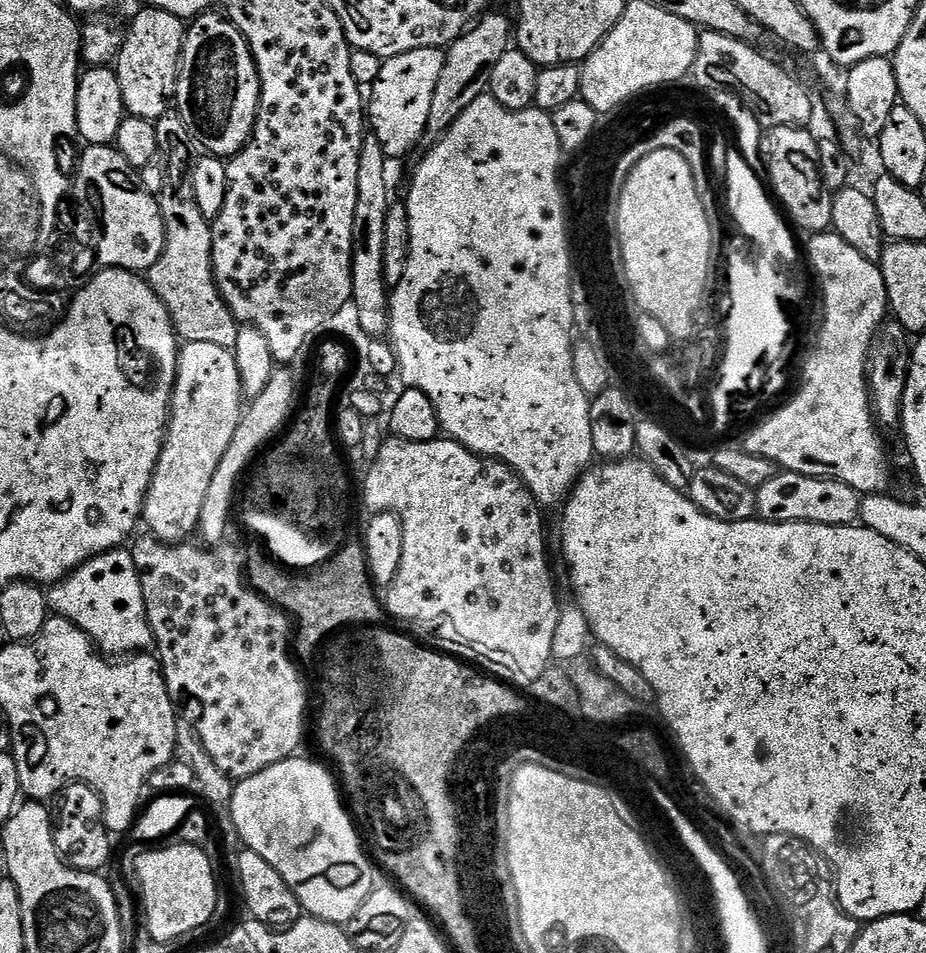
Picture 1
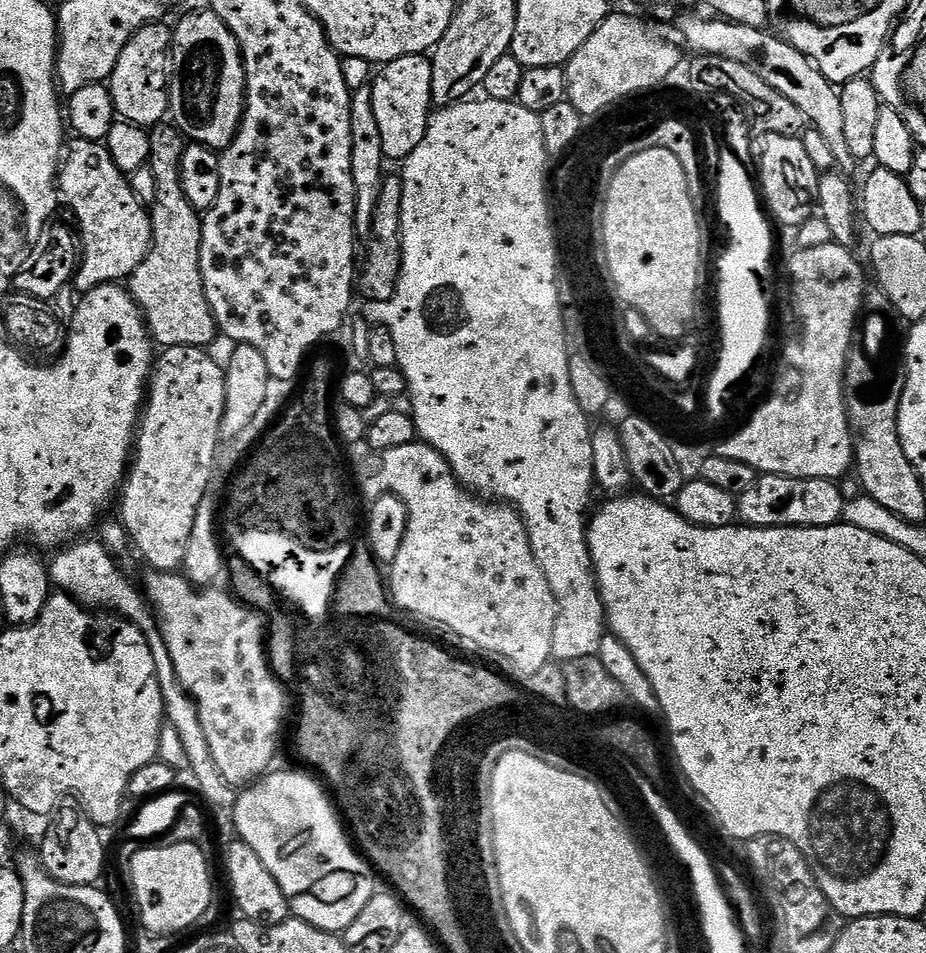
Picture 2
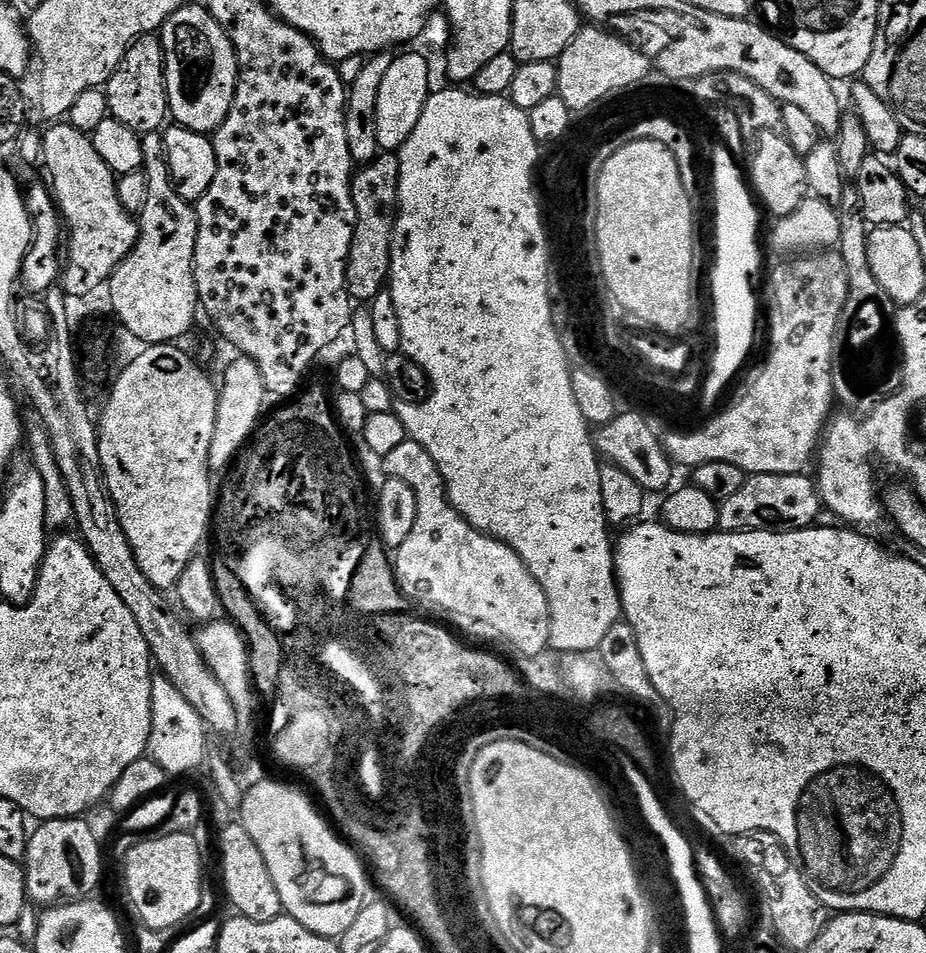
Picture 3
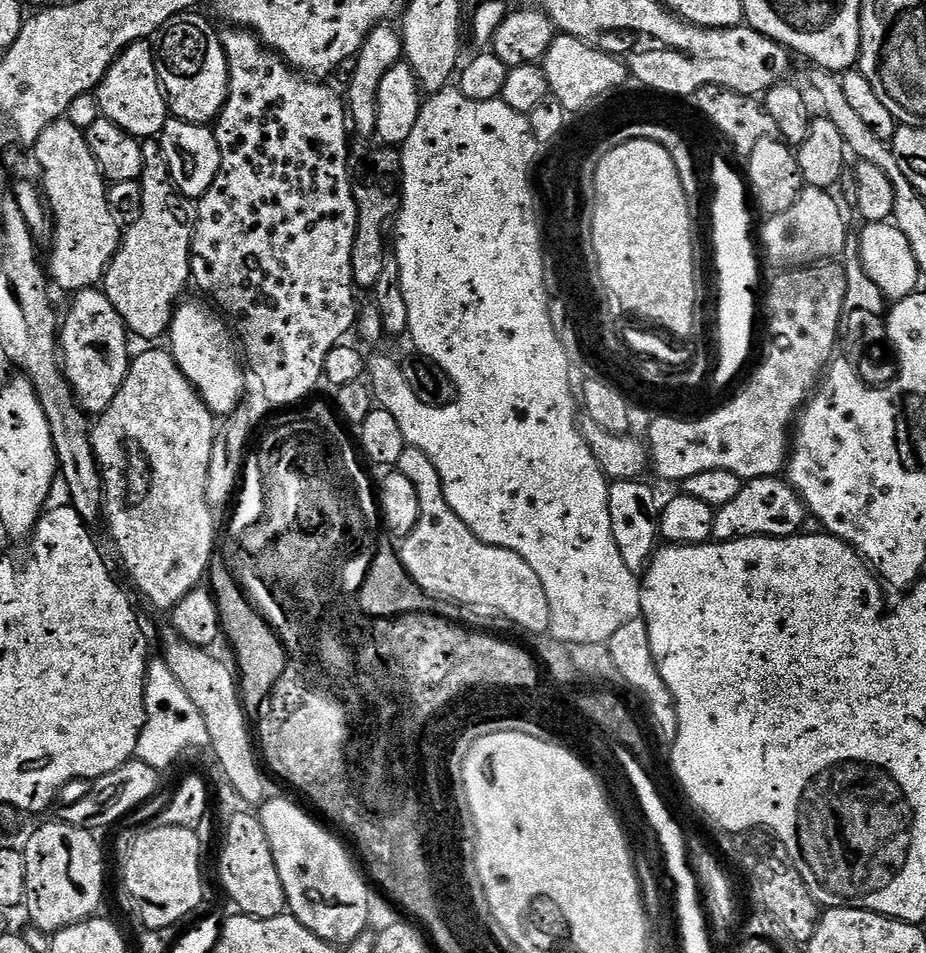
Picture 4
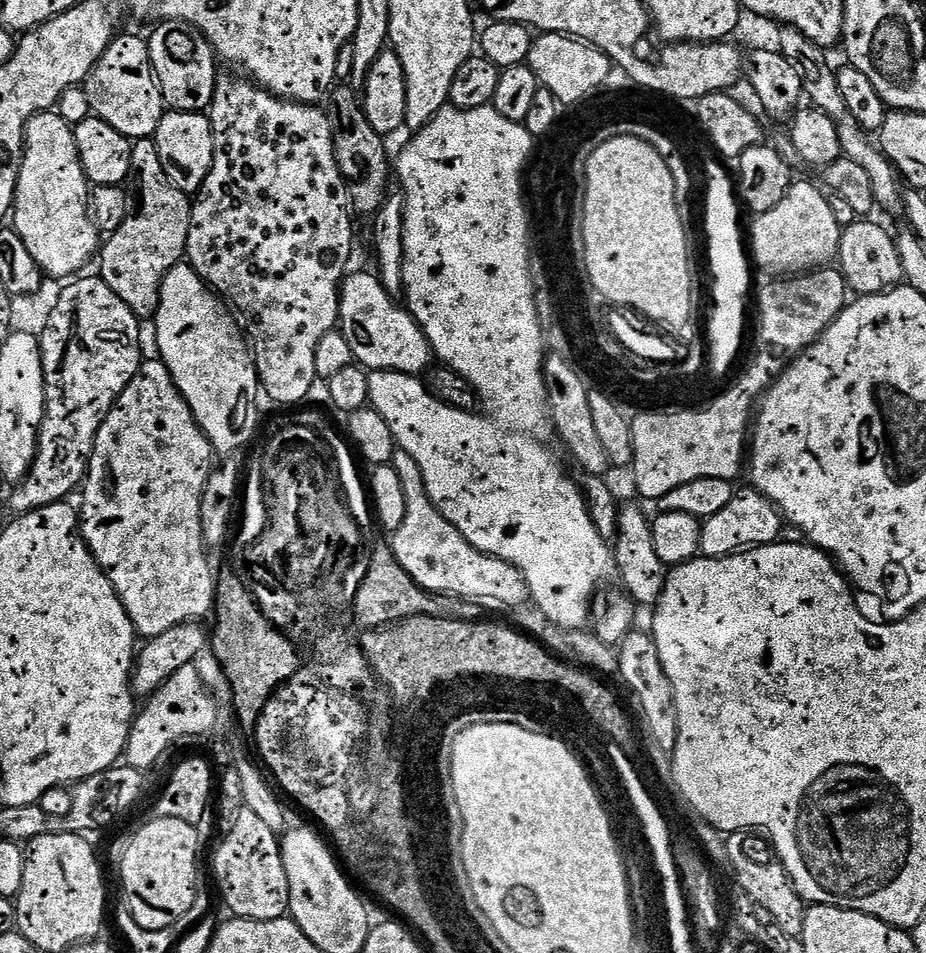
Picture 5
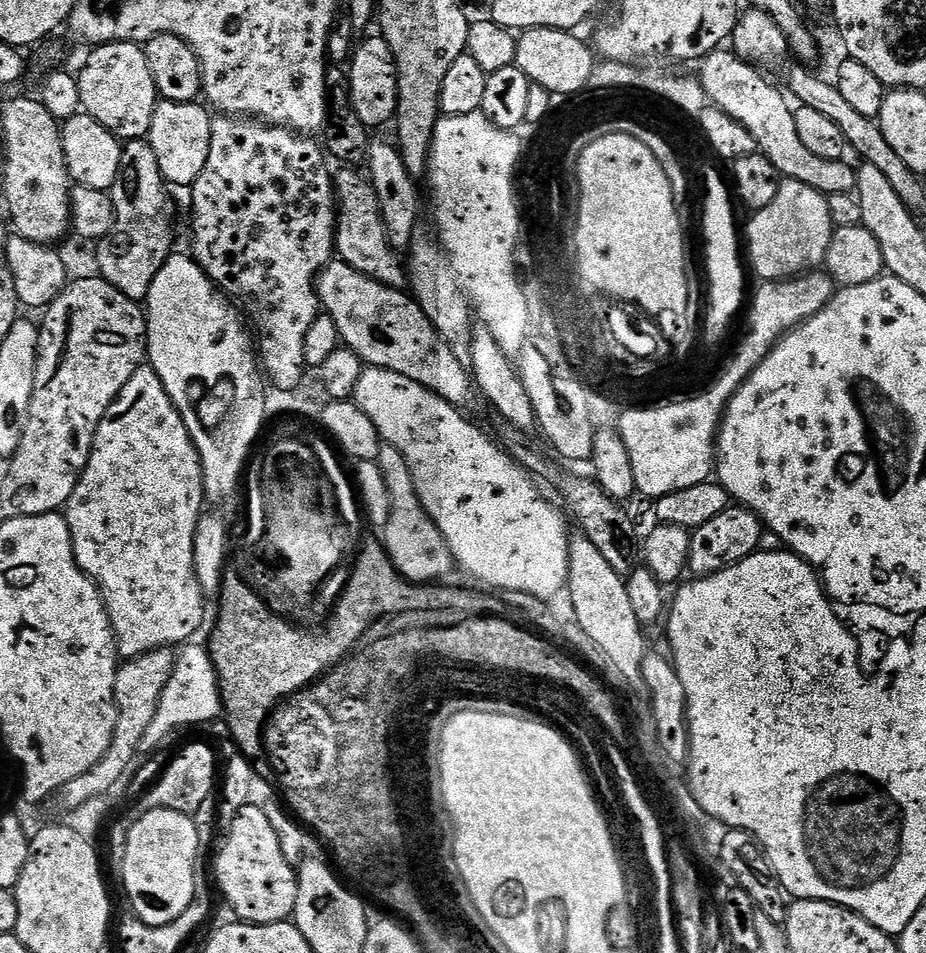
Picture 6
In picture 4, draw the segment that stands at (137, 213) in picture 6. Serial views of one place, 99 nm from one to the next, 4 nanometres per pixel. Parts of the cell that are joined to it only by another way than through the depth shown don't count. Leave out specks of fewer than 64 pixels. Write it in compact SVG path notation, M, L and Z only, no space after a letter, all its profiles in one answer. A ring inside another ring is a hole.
M148 138L144 145L144 169L140 175L140 189L142 190L142 215L134 226L130 226L120 237L120 248L114 254L110 266L104 271L102 291L106 298L110 298L110 306L118 310L120 321L128 328L133 337L141 336L148 342L156 340L167 333L172 324L172 316L176 313L181 303L184 291L192 280L192 229L194 216L188 207L189 201L176 190L176 183L168 169L166 158L160 149L160 141L156 138Z

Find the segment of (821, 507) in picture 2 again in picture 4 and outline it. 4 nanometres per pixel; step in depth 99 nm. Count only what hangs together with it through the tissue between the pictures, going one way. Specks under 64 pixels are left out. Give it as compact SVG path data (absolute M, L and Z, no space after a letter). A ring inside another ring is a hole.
M763 476L744 483L742 490L726 506L715 509L712 540L741 540L751 536L795 536L801 531L806 517L804 500L780 476Z

